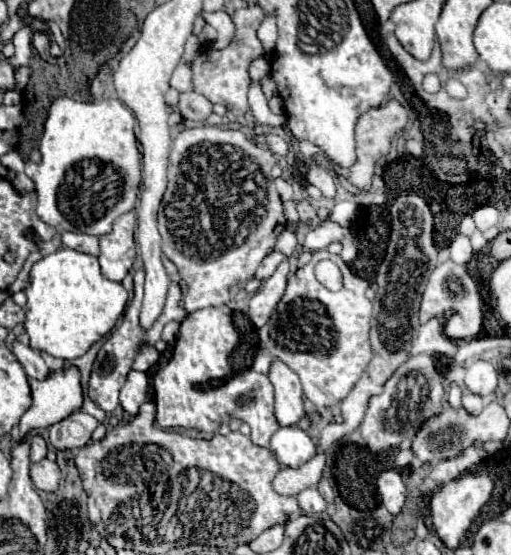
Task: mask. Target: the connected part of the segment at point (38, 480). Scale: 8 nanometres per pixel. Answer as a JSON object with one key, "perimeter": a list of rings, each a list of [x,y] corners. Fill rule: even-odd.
{"perimeter":[[[43,459],[39,463],[31,463],[31,481],[41,491],[55,491],[59,485],[59,467],[57,463]]]}

